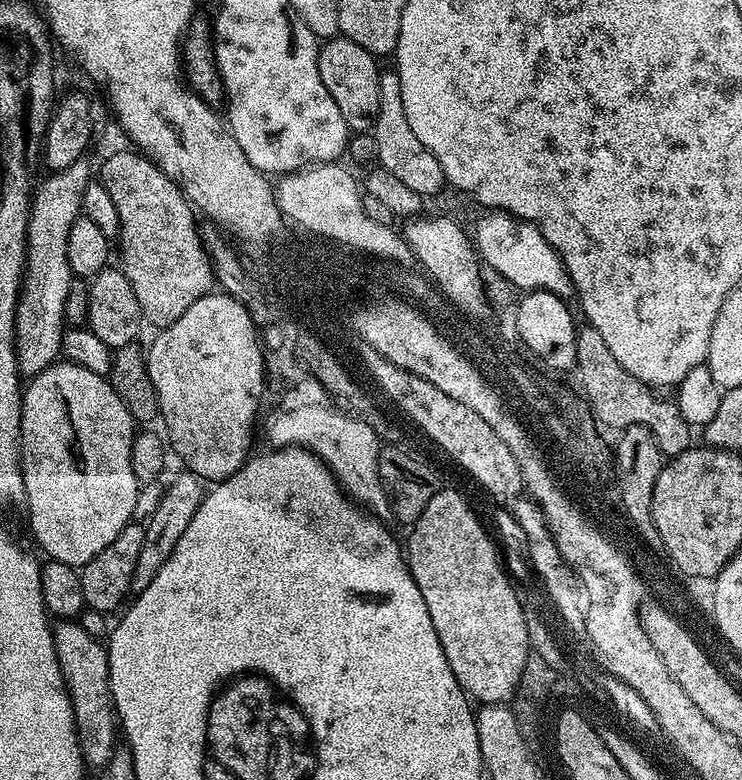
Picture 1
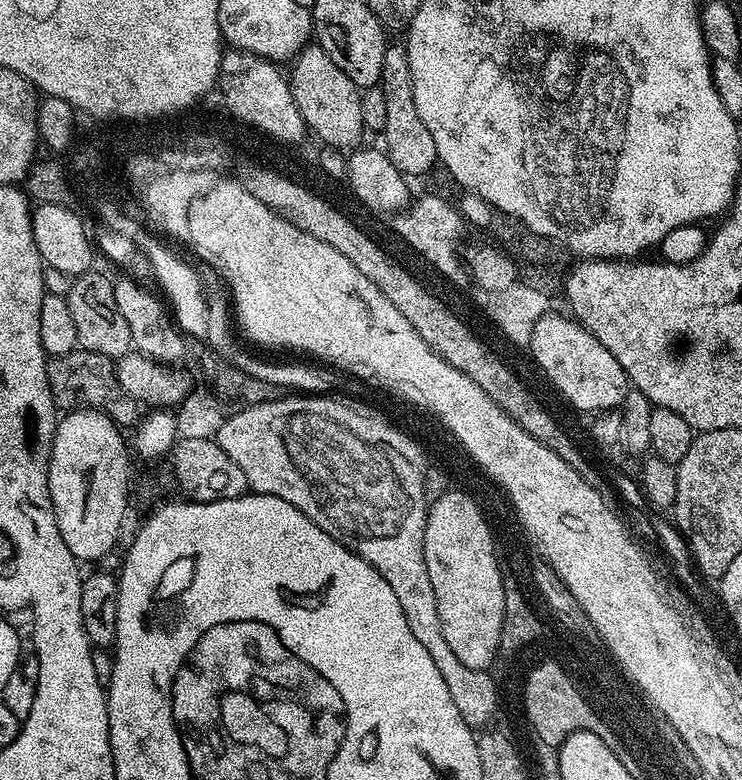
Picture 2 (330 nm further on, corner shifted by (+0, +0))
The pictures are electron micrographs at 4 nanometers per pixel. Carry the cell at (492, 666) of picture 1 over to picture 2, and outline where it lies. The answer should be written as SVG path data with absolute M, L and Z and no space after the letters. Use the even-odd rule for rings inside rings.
M445 496L444 500L434 502L434 505L436 508L433 508L429 526L424 529L424 553L426 554L426 570L430 570L430 586L434 586L434 598L438 602L438 618L442 626L442 635L446 638L446 642L455 649L458 658L464 660L466 664L486 664L491 659L493 648L496 647L496 636L499 631L501 614L500 582L497 579L495 564L492 561L488 532L485 531L484 524L480 521L479 512L476 512L476 508L469 504L468 500L464 499L464 496Z

